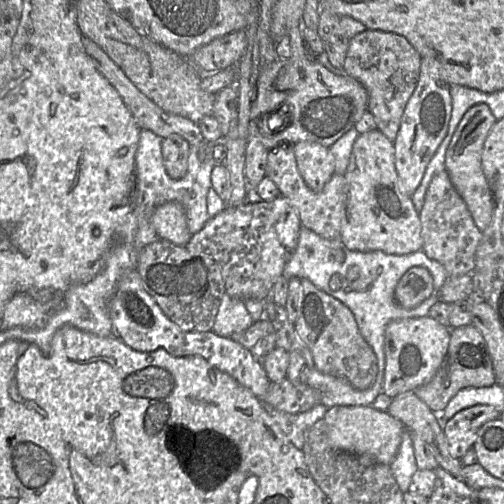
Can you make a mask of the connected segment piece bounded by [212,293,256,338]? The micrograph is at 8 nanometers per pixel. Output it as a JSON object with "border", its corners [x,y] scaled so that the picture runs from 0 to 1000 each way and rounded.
{"border":[[[444,581],[421,655],[437,669],[456,671],[490,655],[504,639],[484,597]]]}

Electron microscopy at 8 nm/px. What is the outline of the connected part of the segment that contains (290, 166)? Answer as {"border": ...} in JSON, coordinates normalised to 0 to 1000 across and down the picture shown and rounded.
{"border":[[[560,286],[534,300],[528,351],[546,363],[556,387],[587,417],[597,448],[615,454],[641,474],[675,474],[677,442],[687,407],[687,355],[683,347],[663,343],[641,375],[625,381],[607,367],[591,339],[581,288]]]}

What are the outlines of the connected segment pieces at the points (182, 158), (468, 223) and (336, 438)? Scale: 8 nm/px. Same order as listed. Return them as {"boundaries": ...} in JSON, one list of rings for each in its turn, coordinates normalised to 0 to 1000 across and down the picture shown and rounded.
{"boundaries":[[[[339,268],[321,280],[321,310],[339,355],[361,355],[373,337],[377,286],[355,268]]],[[[885,335],[859,349],[831,429],[839,476],[837,496],[847,510],[875,522],[887,550],[938,542],[942,504],[956,462],[940,442],[925,403],[901,373]]],[[[661,806],[647,815],[641,831],[653,849],[657,881],[710,905],[718,917],[774,923],[786,907],[798,863],[808,853],[790,831],[738,806]]]]}

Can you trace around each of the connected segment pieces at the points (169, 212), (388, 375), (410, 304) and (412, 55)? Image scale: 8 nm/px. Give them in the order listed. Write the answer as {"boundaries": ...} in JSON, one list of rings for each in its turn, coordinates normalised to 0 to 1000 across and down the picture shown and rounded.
{"boundaries":[[[[331,401],[313,409],[302,429],[300,444],[319,476],[369,490],[381,470],[363,409],[351,401]]],[[[851,625],[776,637],[766,649],[762,669],[760,780],[780,792],[849,760],[887,702],[893,653]]],[[[815,530],[790,558],[782,591],[804,613],[819,613],[861,581],[859,552],[841,530]]],[[[726,58],[692,79],[681,135],[726,177],[730,220],[742,230],[748,256],[778,284],[788,272],[806,206],[827,171],[835,115],[810,79],[786,65]]]]}

